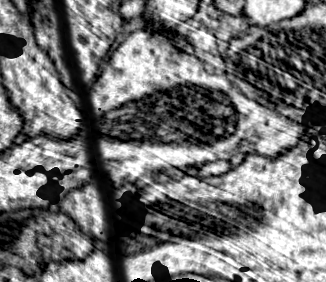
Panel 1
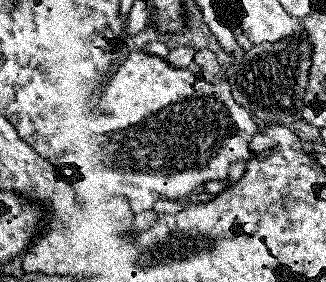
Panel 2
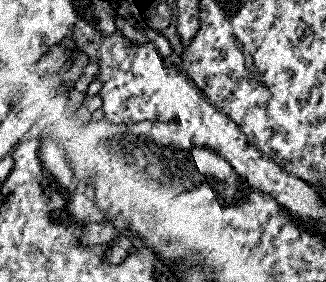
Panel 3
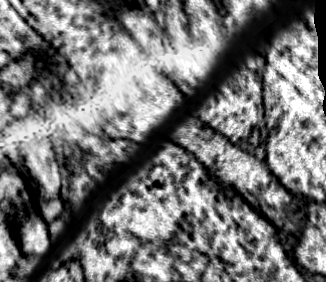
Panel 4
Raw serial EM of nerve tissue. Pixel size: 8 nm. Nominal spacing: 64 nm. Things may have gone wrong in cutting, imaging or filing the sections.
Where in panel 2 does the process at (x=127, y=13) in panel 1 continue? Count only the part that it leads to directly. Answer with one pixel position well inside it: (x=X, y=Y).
(x=138, y=18)

